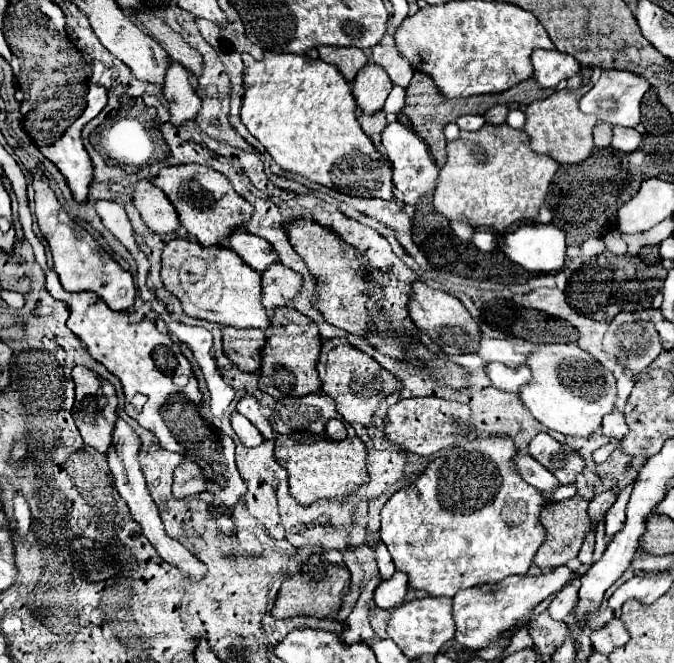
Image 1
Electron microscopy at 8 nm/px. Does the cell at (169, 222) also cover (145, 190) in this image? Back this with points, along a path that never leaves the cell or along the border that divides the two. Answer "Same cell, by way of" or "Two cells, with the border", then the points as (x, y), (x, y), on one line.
Same cell, by way of (149, 212)

